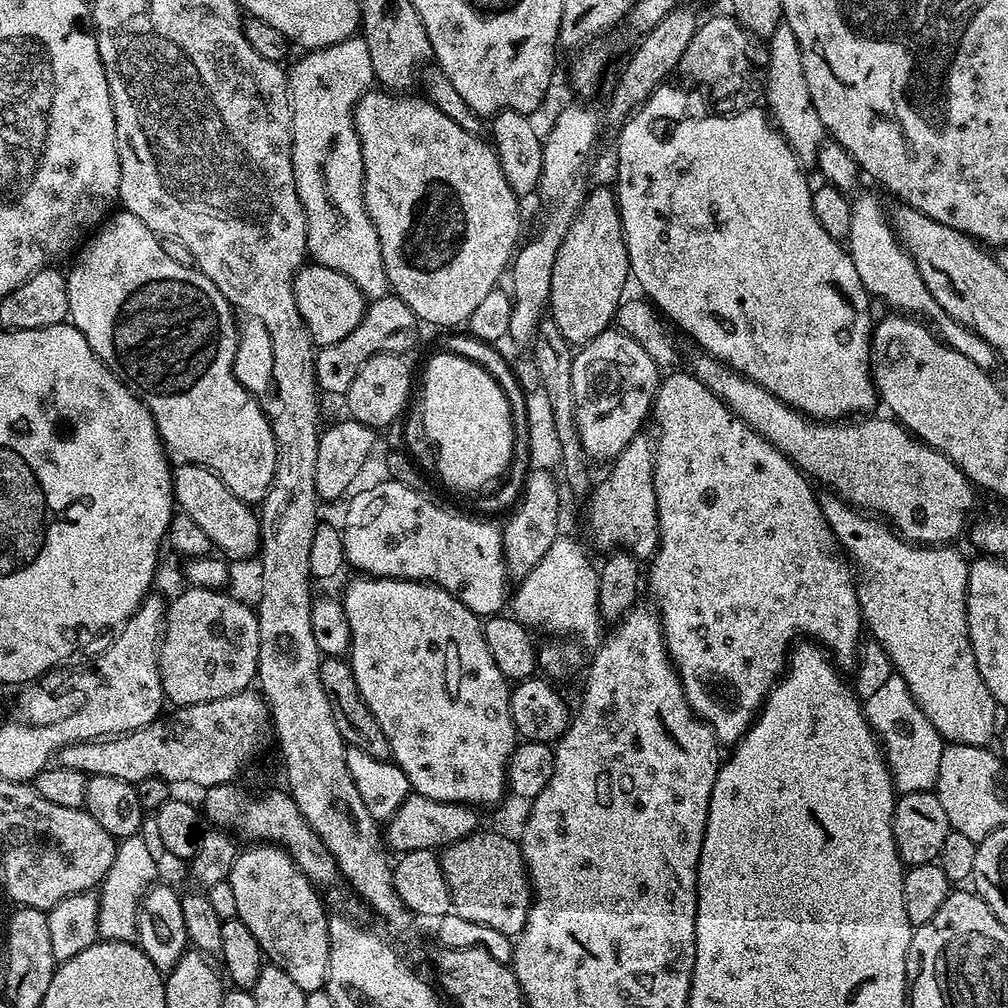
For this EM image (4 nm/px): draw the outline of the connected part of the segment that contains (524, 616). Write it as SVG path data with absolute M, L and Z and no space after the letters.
M567 534L556 536L550 550L546 550L546 554L538 561L538 566L534 566L534 570L530 570L530 574L526 574L526 578L515 585L510 596L511 615L529 630L541 628L556 636L573 636L587 650L595 649L602 639L599 577L597 565L592 565L591 558L574 537Z

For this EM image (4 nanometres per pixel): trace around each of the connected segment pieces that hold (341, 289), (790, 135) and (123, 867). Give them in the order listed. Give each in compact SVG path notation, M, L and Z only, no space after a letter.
M315 262L305 263L296 271L294 278L294 298L298 302L298 314L302 314L302 322L312 335L313 345L325 348L334 342L342 342L358 322L362 322L366 297L346 278L346 274L338 274L338 270L330 270Z
M777 30L767 44L768 104L766 103L766 108L770 113L770 119L777 130L784 135L797 159L804 164L813 163L821 145L825 143L826 133L822 126L822 118L818 118L818 110L814 110L814 102L810 102L806 74L802 74L802 54L796 48L792 33L787 30Z
M140 834L127 836L125 840L117 843L114 862L110 862L110 870L99 885L96 931L105 940L132 942L136 939L136 919L140 909L140 899L144 897L149 885L157 879L156 856L142 837Z

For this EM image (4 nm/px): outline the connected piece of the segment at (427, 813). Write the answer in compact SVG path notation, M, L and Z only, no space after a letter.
M409 794L398 806L386 824L386 844L393 853L403 854L430 848L443 850L449 844L466 838L471 832L481 827L480 816L475 807L470 804L455 804L454 802L438 802L434 798Z

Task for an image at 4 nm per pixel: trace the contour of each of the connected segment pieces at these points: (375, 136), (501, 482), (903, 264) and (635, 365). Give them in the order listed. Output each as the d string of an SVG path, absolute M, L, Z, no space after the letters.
M369 90L356 103L356 111L352 120L356 123L356 133L362 146L362 166L364 167L364 205L370 222L374 222L374 230L378 234L378 242L382 246L382 262L386 266L386 274L391 291L416 315L417 321L437 324L444 330L452 330L457 326L467 325L474 309L482 303L482 298L490 294L501 283L502 277L509 271L514 253L521 243L520 238L520 204L516 192L510 190L510 182L506 182L506 174L502 174L502 166L498 162L491 143L484 144L477 133L462 130L458 122L446 118L438 106L431 104L427 98L413 94L393 94L388 90Z
M460 330L453 331L445 336L448 337L445 338L444 344L442 344L443 351L452 352L456 356L466 358L470 362L485 368L490 374L490 378L494 378L494 382L498 382L498 386L508 403L510 422L512 423L512 461L508 463L508 469L503 472L499 480L495 481L491 490L475 497L475 500L477 499L477 509L475 508L475 511L481 517L497 518L496 516L500 515L500 517L503 517L505 513L516 507L516 501L520 499L520 493L524 490L524 480L530 471L530 427L526 408L527 394L519 385L518 378L515 377L513 365L509 361L504 361L503 354L496 349L499 347L493 346L489 341L480 340L471 334L465 334Z
M853 203L846 247L848 256L854 262L854 270L858 270L858 278L862 278L862 286L868 291L869 297L876 299L877 296L878 299L885 300L892 310L901 310L920 318L929 316L932 320L937 319L935 331L940 339L958 350L958 354L966 354L966 358L970 358L970 362L978 367L988 370L992 363L997 363L996 353L980 335L941 313L938 302L934 302L934 298L926 290L926 282L920 277L915 262L908 257L904 245L896 239L889 213L884 213L882 205Z
M619 330L598 334L572 357L574 418L584 454L589 461L611 462L641 431L662 379L658 366L634 338Z

